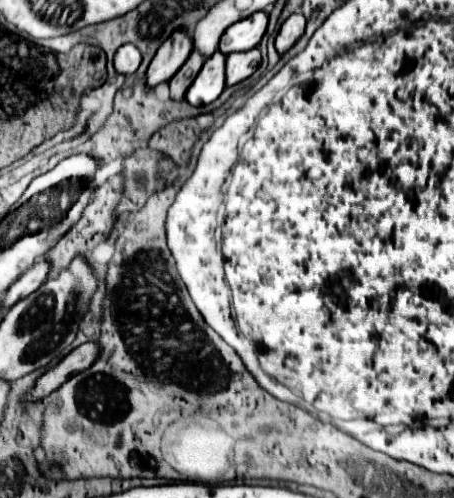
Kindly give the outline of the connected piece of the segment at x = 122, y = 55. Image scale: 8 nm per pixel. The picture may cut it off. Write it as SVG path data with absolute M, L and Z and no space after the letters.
M123 45L117 49L115 53L115 69L117 73L123 73L123 75L131 75L137 71L141 63L141 53L137 51L137 47L133 45Z

